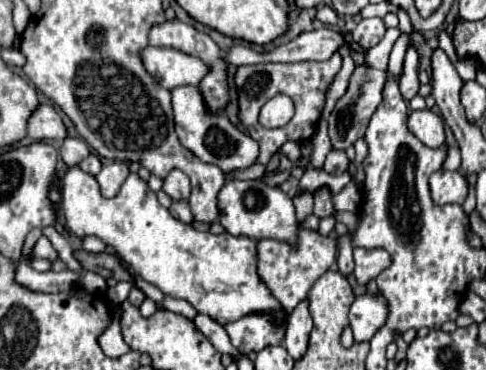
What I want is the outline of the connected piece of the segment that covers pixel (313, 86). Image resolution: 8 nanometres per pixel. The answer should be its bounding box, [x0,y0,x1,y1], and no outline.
[234,52,342,164]

